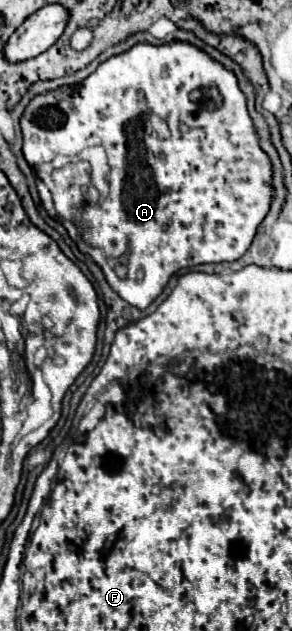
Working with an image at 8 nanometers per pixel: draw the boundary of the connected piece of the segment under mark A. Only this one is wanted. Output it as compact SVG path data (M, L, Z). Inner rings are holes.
M170 42L170 44L162 44L162 46L136 44L132 50L120 54L120 56L112 56L106 62L102 62L98 66L98 70L82 82L82 86L64 86L64 88L58 88L54 92L44 94L44 96L36 96L28 104L28 108L24 110L24 114L20 118L20 124L22 124L22 136L24 136L22 152L24 152L24 158L30 164L30 168L38 168L40 164L50 162L56 154L80 154L88 146L104 146L106 156L108 156L108 164L110 164L110 174L108 174L110 194L104 200L100 200L96 188L84 186L84 184L88 184L88 176L86 174L72 174L72 164L66 166L66 168L60 168L60 170L52 170L52 172L36 172L34 174L36 176L36 186L38 186L38 194L40 194L40 200L42 200L44 210L54 220L60 220L64 224L64 228L68 230L70 238L76 244L82 244L82 250L86 254L90 254L92 260L102 268L102 272L104 272L108 284L112 286L112 290L118 292L118 296L122 296L128 304L132 304L132 306L136 306L140 310L146 310L148 308L148 304L164 290L164 286L168 284L170 276L176 274L180 268L190 268L190 266L206 264L206 262L232 262L232 260L238 260L248 250L248 246L250 246L250 242L252 242L252 238L256 234L258 224L264 220L264 216L268 212L270 198L272 198L272 186L270 186L272 168L270 168L268 156L258 146L258 136L256 136L254 124L252 124L252 120L250 120L250 116L246 112L246 98L244 98L244 94L238 88L236 76L232 72L228 72L222 64L214 62L204 52L200 52L198 48L194 48L194 46L186 44L186 42ZM138 92L144 94L142 100L138 98ZM190 94L204 94L204 102L202 104L200 102L194 102L190 98ZM152 114L160 116L168 124L168 128L172 132L172 138L170 140L160 140L158 134L156 134L156 130L154 128L148 128L148 122L150 122L150 116ZM126 250L130 250L128 276L122 280L108 266L108 256L122 256Z

